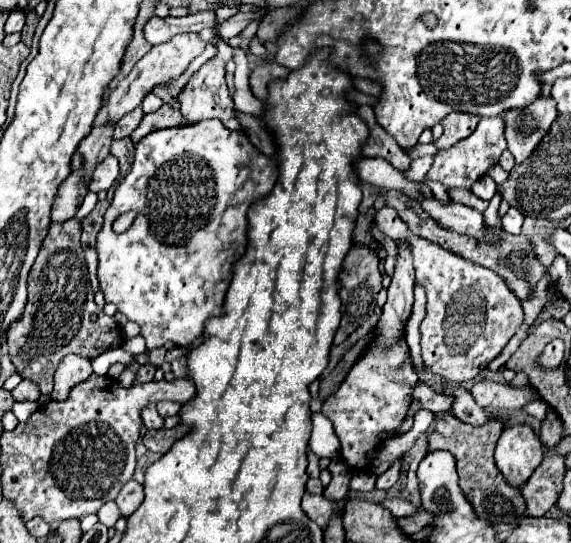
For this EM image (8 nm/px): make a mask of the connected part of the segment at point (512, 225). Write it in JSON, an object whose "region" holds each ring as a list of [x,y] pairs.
{"region":[[[510,207],[510,211],[502,217],[502,227],[504,227],[504,231],[506,231],[506,233],[520,235],[522,221],[524,221],[524,215],[522,215],[516,207]]]}

